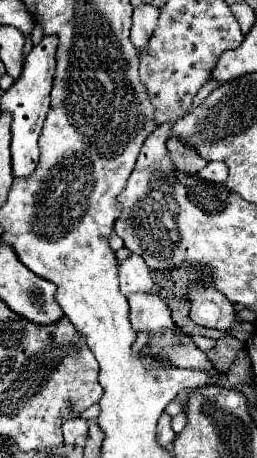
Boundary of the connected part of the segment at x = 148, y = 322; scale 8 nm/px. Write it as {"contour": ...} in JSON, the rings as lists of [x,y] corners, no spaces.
{"contour":[[[133,293],[127,297],[129,301],[129,317],[133,329],[139,331],[149,331],[149,335],[161,333],[165,329],[175,327],[171,319],[169,307],[155,295],[145,295],[145,293]]]}

